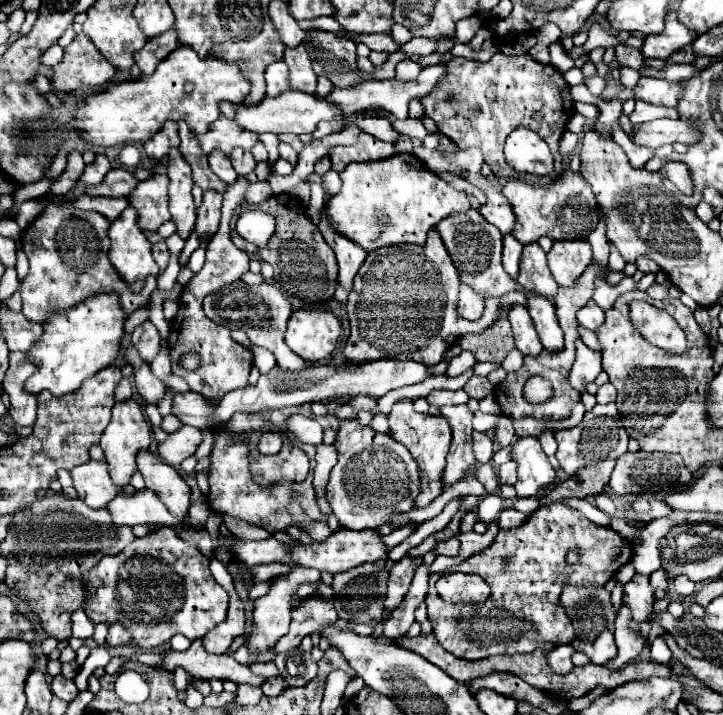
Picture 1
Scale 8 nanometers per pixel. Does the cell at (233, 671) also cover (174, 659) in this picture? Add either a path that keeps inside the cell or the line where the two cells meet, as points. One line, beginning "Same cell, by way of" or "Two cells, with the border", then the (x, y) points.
Same cell, by way of (203, 669)

